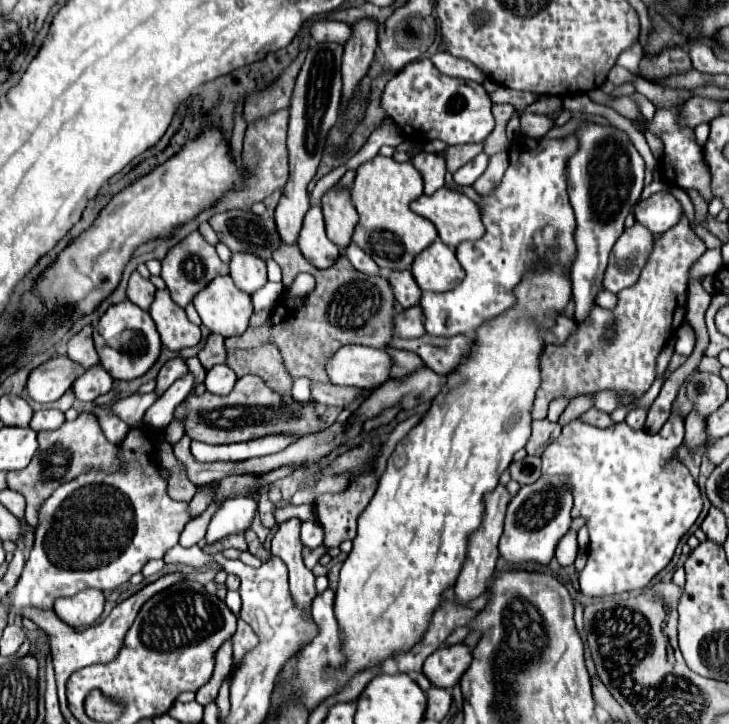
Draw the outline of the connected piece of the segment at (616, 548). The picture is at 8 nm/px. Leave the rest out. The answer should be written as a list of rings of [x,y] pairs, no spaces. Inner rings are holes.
[[[673,410],[659,434],[633,430],[629,424],[597,428],[573,420],[567,426],[563,426],[561,436],[545,448],[541,456],[541,474],[563,476],[569,482],[569,490],[575,498],[571,516],[587,518],[591,542],[587,564],[579,572],[581,594],[603,598],[629,590],[641,590],[671,562],[681,536],[695,524],[697,516],[703,510],[699,486],[675,454],[675,450],[683,442],[683,436],[683,418]]]

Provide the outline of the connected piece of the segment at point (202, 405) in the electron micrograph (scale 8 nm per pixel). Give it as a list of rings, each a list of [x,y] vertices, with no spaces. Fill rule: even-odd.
[[[243,376],[237,380],[235,388],[227,396],[217,394],[191,394],[183,400],[173,414],[175,422],[185,424],[185,434],[191,440],[207,444],[233,444],[261,438],[267,434],[313,434],[319,430],[321,418],[313,402],[299,404],[293,398],[283,398],[279,392],[273,392],[257,376]]]

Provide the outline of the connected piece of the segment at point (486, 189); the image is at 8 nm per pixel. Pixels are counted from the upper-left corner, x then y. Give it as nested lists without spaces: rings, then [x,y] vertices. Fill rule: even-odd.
[[[505,152],[491,156],[485,174],[473,184],[473,188],[475,188],[481,196],[483,196],[483,194],[491,194],[491,192],[499,186],[501,178],[503,178],[503,174],[505,174],[505,170],[507,170],[507,166],[509,166],[509,156],[507,156]]]

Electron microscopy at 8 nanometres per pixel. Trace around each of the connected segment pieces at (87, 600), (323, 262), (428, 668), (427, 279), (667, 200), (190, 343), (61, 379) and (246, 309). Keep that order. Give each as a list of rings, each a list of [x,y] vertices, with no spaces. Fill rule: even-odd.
[[[83,590],[73,598],[59,598],[55,602],[55,614],[69,626],[81,630],[99,620],[103,612],[103,592]]]
[[[311,206],[303,218],[297,246],[305,258],[317,268],[329,268],[339,258],[339,248],[325,236],[325,220],[321,206]]]
[[[453,644],[433,652],[433,658],[425,660],[423,672],[431,684],[439,688],[451,688],[465,674],[469,662],[473,662],[473,648],[465,644]]]
[[[435,240],[423,254],[415,258],[411,272],[419,288],[431,292],[453,290],[453,286],[459,286],[465,278],[455,252],[441,240]]]
[[[657,192],[637,202],[633,214],[635,220],[641,222],[651,234],[663,234],[679,222],[683,210],[681,204],[669,192]]]
[[[157,290],[149,314],[157,324],[163,346],[167,346],[169,350],[179,352],[183,348],[193,348],[201,342],[199,326],[189,322],[185,310],[171,300],[171,294],[167,290]]]
[[[55,356],[37,366],[27,380],[29,396],[35,402],[55,402],[59,400],[81,376],[85,368],[73,362],[69,356]]]
[[[231,276],[215,278],[205,290],[201,290],[201,294],[197,294],[197,298],[193,298],[193,306],[203,324],[223,338],[243,334],[253,316],[251,296],[239,290]]]

